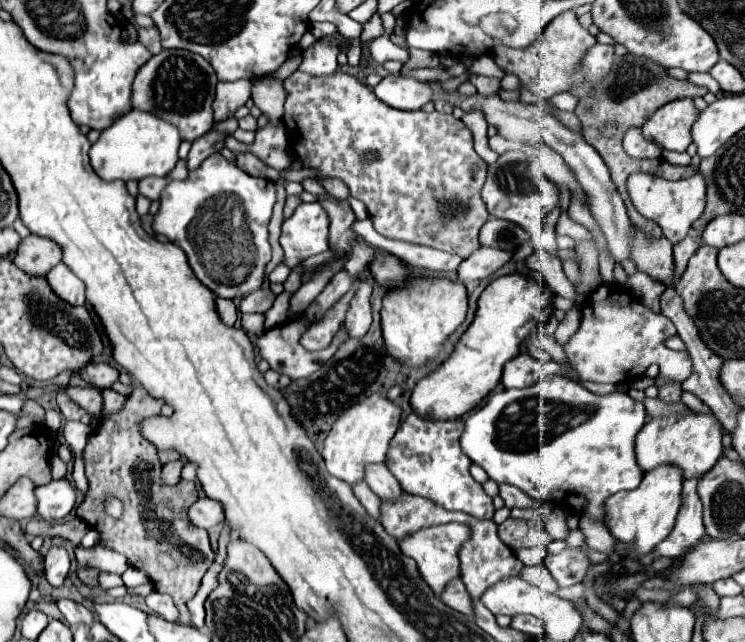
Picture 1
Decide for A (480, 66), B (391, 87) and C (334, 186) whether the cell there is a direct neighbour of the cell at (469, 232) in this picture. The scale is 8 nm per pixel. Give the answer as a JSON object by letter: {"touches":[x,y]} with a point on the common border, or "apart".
{"A":"apart","B":{"touches":[390,105]},"C":{"touches":[341,181]}}

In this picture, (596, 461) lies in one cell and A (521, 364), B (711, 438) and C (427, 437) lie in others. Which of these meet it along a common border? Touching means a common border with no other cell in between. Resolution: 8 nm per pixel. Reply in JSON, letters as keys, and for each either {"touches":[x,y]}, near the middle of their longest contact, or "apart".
{"A":{"touches":[522,387]},"B":{"touches":[635,450]},"C":{"touches":[460,443]}}

